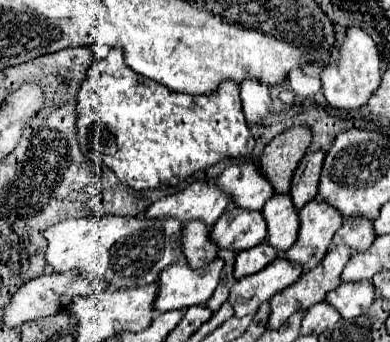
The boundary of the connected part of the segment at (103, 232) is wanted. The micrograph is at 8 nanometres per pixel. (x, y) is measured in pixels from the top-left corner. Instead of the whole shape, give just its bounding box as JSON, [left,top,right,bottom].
[45,217,185,287]

